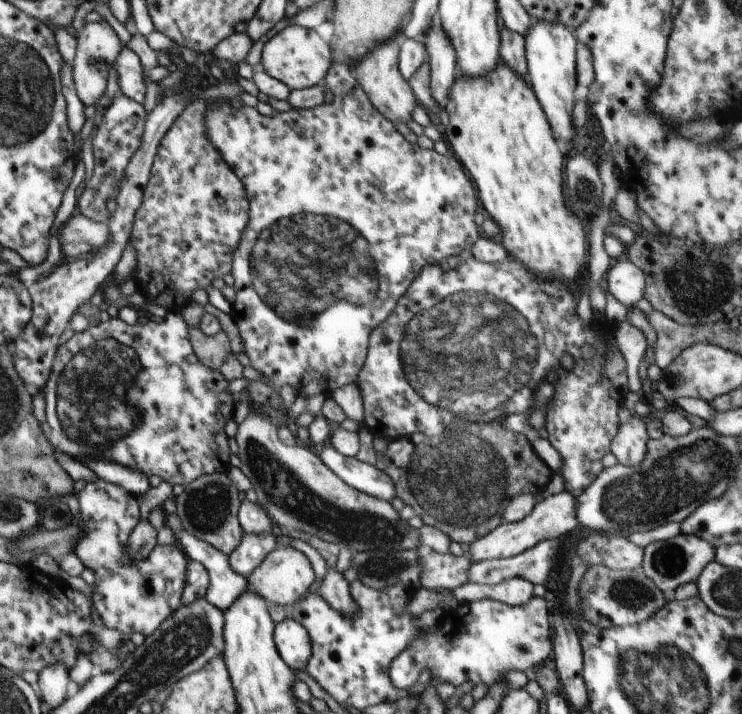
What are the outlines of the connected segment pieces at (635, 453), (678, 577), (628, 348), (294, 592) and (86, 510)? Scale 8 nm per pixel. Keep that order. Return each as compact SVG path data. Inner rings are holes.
M635 415L619 425L618 434L612 439L611 452L620 464L636 466L646 458L649 434L642 417Z
M679 533L667 540L654 541L644 548L641 569L650 580L662 591L676 590L680 584L695 582L707 564L714 561L714 551L710 542L694 536Z
M625 320L614 326L614 339L626 361L628 391L638 394L645 401L642 382L638 374L638 366L640 366L646 354L646 336L641 330L631 326L628 320Z
M287 543L280 544L272 551L264 562L252 571L248 576L248 589L262 596L268 603L274 603L278 606L295 605L302 595L308 592L311 584L315 581L314 568L310 560L304 553L289 546Z
M102 479L88 482L76 496L79 500L80 512L73 516L73 523L80 528L82 536L76 540L72 552L86 568L94 572L95 584L92 587L91 600L102 620L102 626L116 628L121 634L140 633L145 637L150 636L166 618L180 608L184 584L186 584L186 564L188 564L186 554L177 544L156 544L152 552L146 557L140 557L140 560L136 560L136 564L120 564L116 556L116 554L122 554L122 546L124 546L124 542L120 540L120 534L124 534L126 538L128 530L124 526L130 526L124 522L134 522L134 518L141 520L140 506L136 496L128 492L128 498L126 498L124 488Z

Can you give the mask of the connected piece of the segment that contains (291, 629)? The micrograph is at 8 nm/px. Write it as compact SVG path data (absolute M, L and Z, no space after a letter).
M286 618L275 624L273 636L282 660L294 670L305 669L312 652L307 630L296 620Z

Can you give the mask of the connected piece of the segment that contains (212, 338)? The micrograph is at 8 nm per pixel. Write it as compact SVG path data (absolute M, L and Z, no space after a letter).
M188 327L189 340L200 362L206 368L218 370L230 355L230 341L227 334L220 330L215 335L207 335L197 328Z

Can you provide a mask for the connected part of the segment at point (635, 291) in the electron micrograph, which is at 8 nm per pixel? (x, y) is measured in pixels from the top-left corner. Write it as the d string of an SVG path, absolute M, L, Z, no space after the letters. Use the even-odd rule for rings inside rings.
M620 259L608 269L607 288L620 304L636 307L644 298L645 274L635 264Z

